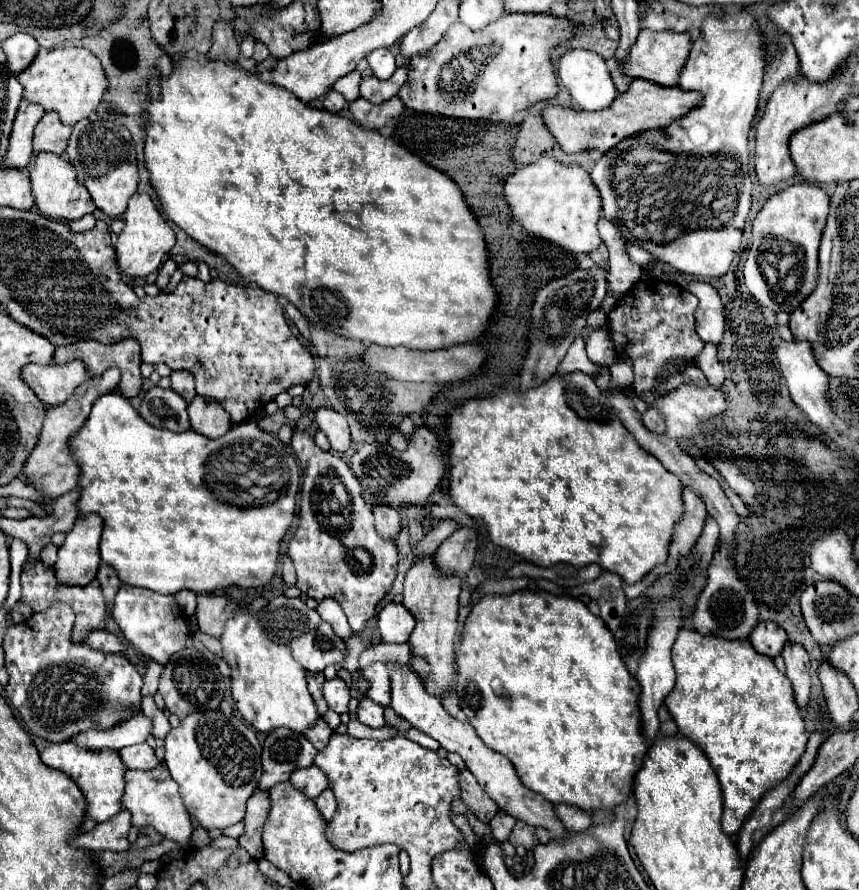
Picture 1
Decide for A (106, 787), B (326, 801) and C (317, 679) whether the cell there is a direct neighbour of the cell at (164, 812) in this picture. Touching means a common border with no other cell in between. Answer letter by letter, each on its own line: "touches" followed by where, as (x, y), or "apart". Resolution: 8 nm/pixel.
A: touches (123, 789)
B: apart
C: apart

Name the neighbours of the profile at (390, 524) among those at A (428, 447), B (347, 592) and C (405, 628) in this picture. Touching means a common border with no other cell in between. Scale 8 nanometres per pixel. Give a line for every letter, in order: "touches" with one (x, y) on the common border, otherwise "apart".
A: touches (386, 505)
B: touches (376, 531)
C: apart

